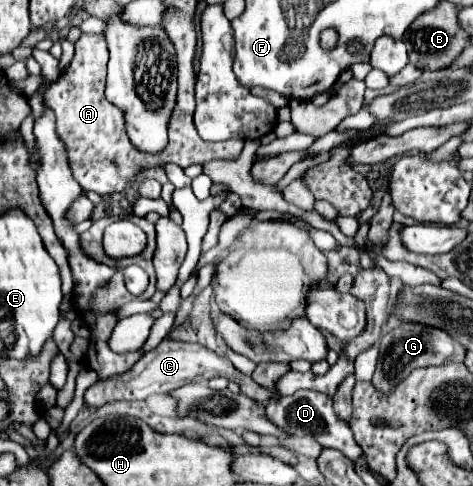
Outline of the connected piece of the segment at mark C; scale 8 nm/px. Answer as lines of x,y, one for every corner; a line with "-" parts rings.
164,339
156,349
148,351
138,363
134,363
132,369
106,377
106,379
98,379
94,385
90,385
84,393
84,401
90,407
102,407
106,403
112,401
136,401
136,399
146,399
154,393
170,393
186,383
204,383
212,377
226,377
228,381
238,383
240,393
244,393
246,397
254,399
260,405
266,405
270,399
274,399
274,393
268,387
258,385
252,377
240,373
228,357
222,357
198,343
184,343
184,341
170,341

